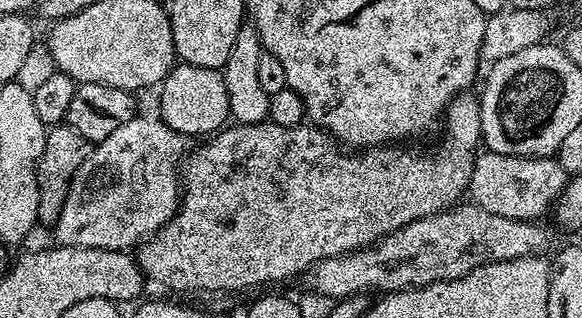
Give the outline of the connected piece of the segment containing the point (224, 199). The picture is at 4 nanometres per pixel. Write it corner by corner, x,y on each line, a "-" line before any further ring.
466,92
457,95
449,103
445,122
445,139
438,144
437,150
408,150
405,144
386,144
362,149
360,152
350,152
331,134
312,124
300,124
293,127
280,127
279,124
266,120
250,126
229,124
217,131
202,144
198,150
190,149
179,171
179,205
172,220
163,228
154,232
151,238
145,239
136,247
137,266
150,283
158,282
169,290
178,290
181,294
193,294
196,290
214,290
221,294
224,290
253,290
256,286
265,286
268,282
285,282
288,278
304,275
317,262
325,258
334,258
340,254
349,254
381,241
391,232
403,228
420,218
432,214
440,214
442,210
450,210
466,197
473,159
479,153
482,145
481,137
481,99
476,93

